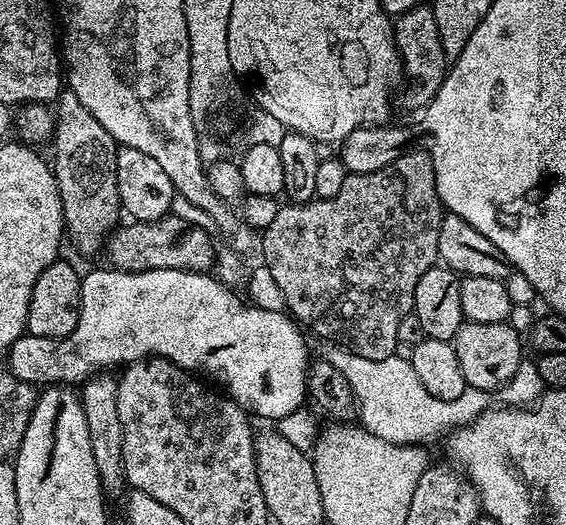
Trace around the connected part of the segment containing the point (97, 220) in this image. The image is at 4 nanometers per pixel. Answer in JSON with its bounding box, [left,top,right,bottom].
[51,89,122,254]

